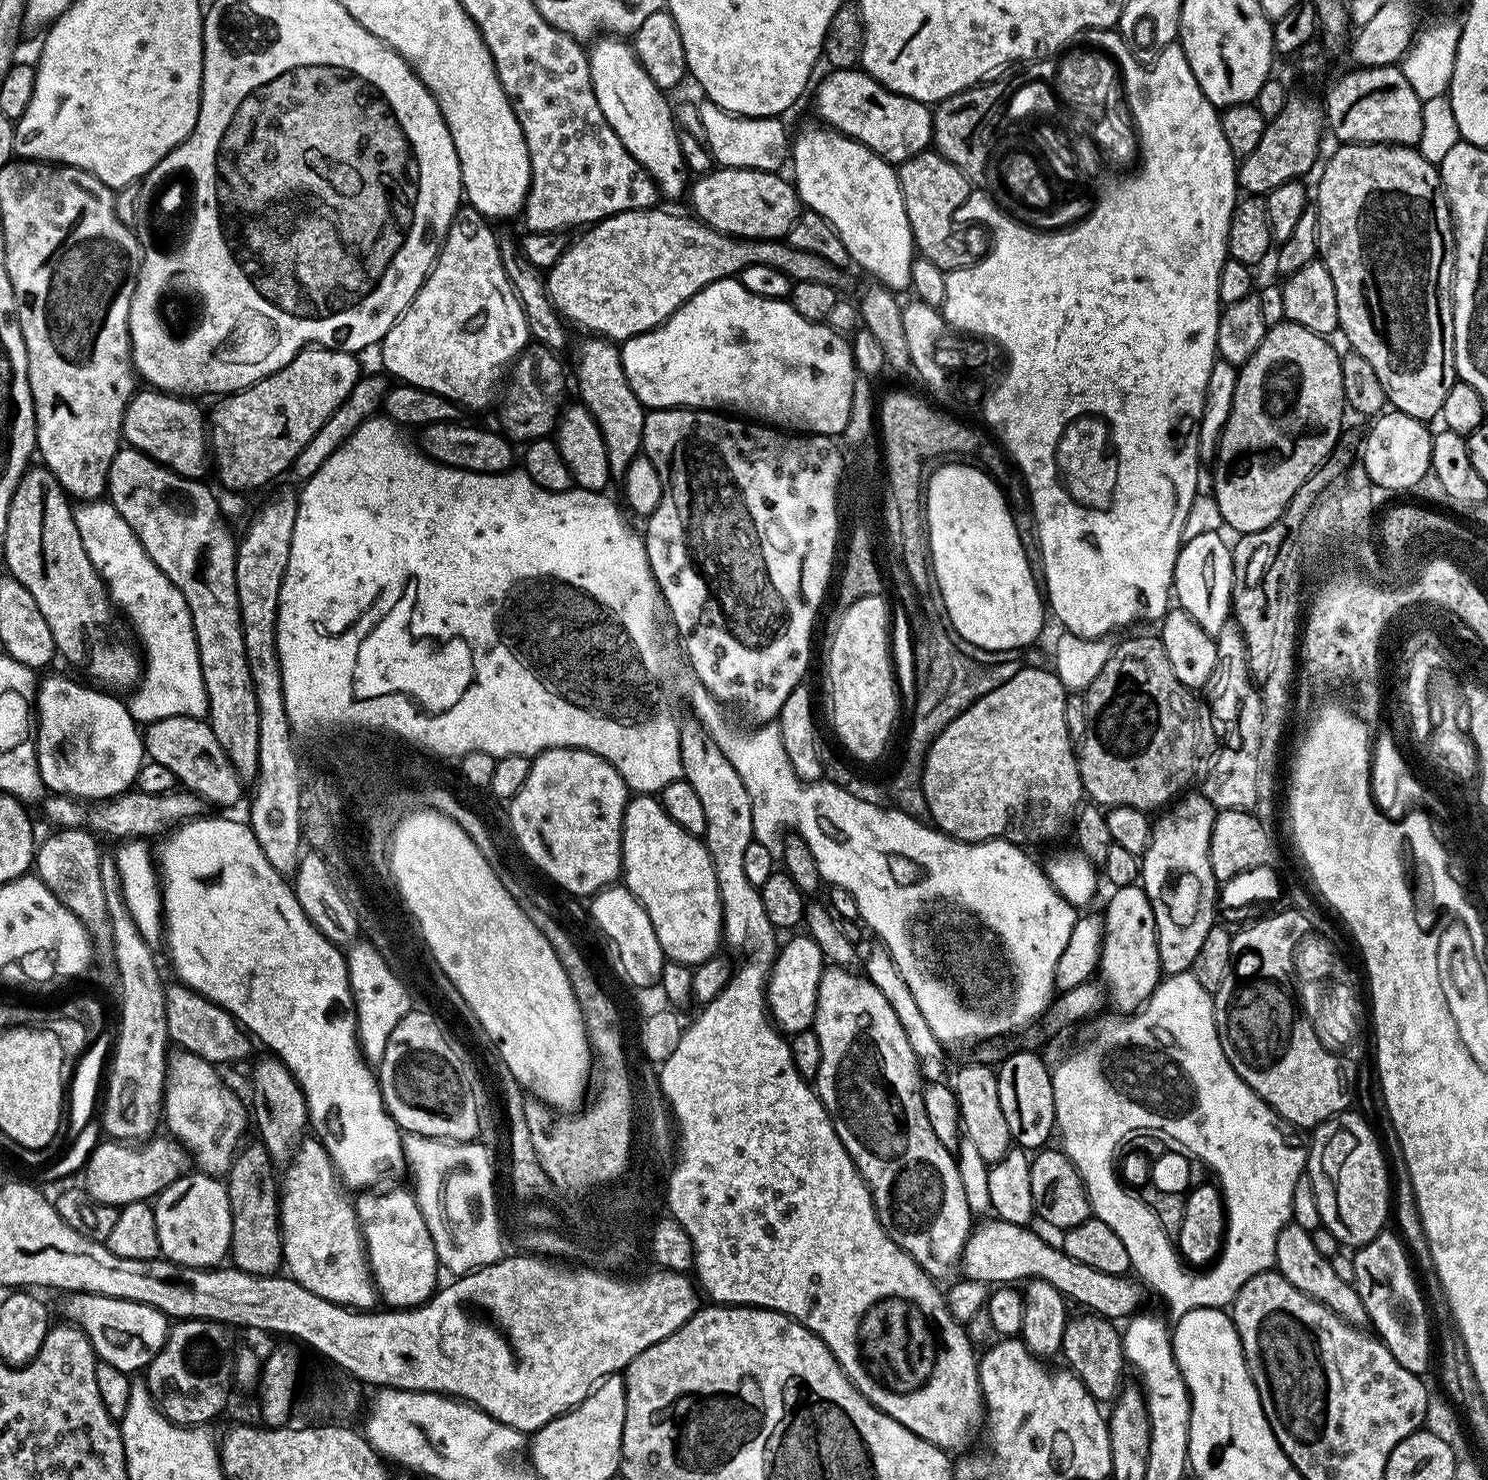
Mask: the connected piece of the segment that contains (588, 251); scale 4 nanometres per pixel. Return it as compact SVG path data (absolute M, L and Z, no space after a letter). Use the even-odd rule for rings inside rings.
M653 206L608 216L581 231L581 236L565 247L556 265L547 269L546 283L552 307L573 329L581 328L584 334L623 342L669 320L685 302L698 294L698 290L719 280L733 279L746 270L746 266L765 264L774 270L782 270L782 274L794 282L820 282L837 290L843 290L848 284L849 273L845 269L826 262L826 258L818 258L818 254L798 250L783 239L746 240L739 236L727 236L688 216L675 216L672 212L663 212L660 206Z

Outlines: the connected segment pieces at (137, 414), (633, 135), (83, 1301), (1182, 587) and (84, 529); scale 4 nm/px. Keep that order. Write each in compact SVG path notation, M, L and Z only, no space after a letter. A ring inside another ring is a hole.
M143 390L137 391L133 395L132 401L128 404L128 409L124 411L124 426L122 429L122 440L125 445L129 448L135 448L137 452L146 454L152 460L156 461L157 464L162 464L166 468L172 469L172 471L177 472L178 475L184 476L187 480L199 480L205 474L204 471L209 471L210 468L210 441L208 439L208 430L206 427L206 412L203 412L199 408L197 401L192 398L185 398L183 396L178 396L170 392L162 392L159 390L144 390L148 392L143 392Z
M600 38L592 46L588 52L588 65L594 94L606 122L610 122L614 134L622 138L622 146L626 146L640 167L650 174L663 199L665 196L668 200L676 200L683 192L685 195L690 188L690 171L679 146L673 105L668 105L664 97L667 95L652 81L650 74L646 74L631 43L620 38Z
M73 1292L67 1297L64 1312L69 1321L81 1328L90 1338L96 1351L97 1361L114 1366L129 1374L147 1369L152 1359L162 1350L168 1337L169 1317L157 1308L142 1302L119 1300L109 1296L95 1296L89 1292Z
M1209 530L1206 534L1187 537L1181 543L1180 553L1176 559L1176 569L1172 575L1175 603L1184 608L1186 614L1190 614L1190 618L1194 618L1194 622L1198 622L1198 626L1202 626L1202 630L1206 630L1206 634L1210 634L1213 638L1224 629L1230 618L1228 611L1233 611L1234 608L1232 594L1232 585L1234 583L1234 573L1232 571L1233 549L1230 544L1228 548L1227 542L1220 535L1219 531Z
M101 498L81 503L75 509L74 515L78 534L82 538L82 546L86 546L86 554L90 562L95 566L96 573L103 578L113 605L126 617L142 649L142 675L134 691L127 697L128 712L144 726L171 716L189 716L195 720L205 719L208 714L208 695L202 678L196 635L186 598L178 590L178 586L174 586L174 582L170 582L170 578L166 578L166 574L158 570L158 566L148 557L146 550L130 530L130 526L126 526L118 510L107 499Z

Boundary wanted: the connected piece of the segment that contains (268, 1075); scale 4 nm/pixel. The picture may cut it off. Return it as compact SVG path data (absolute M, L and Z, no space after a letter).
M264 1054L264 1057L252 1068L250 1116L254 1121L254 1128L256 1126L260 1131L259 1143L264 1145L273 1161L291 1160L296 1145L300 1143L309 1127L308 1107L304 1101L304 1091L300 1088L299 1082L293 1078L290 1069L271 1054Z

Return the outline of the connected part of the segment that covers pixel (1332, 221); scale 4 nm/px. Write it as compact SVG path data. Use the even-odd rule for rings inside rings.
M1340 144L1337 152L1323 161L1319 169L1320 181L1314 188L1314 207L1318 218L1318 238L1316 250L1319 259L1323 260L1326 270L1330 270L1330 278L1334 278L1334 294L1338 294L1339 331L1349 340L1351 351L1362 354L1370 366L1374 366L1374 374L1378 374L1378 382L1388 395L1388 404L1397 412L1405 412L1425 422L1435 421L1439 417L1442 406L1446 402L1446 394L1450 394L1450 386L1458 382L1456 359L1454 358L1454 314L1452 313L1452 277L1456 271L1456 233L1452 212L1448 208L1448 199L1444 196L1444 185L1440 182L1439 167L1426 158L1415 147L1403 144Z

